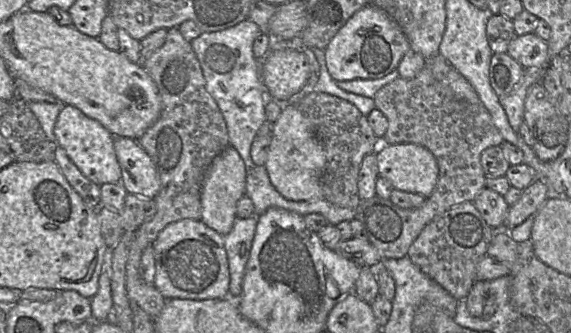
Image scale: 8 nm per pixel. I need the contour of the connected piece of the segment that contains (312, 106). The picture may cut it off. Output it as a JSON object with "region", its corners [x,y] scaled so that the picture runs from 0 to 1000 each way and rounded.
{"region":[[[543,276],[520,318],[543,363],[546,396],[569,456],[571,492],[560,532],[567,598],[599,625],[623,628],[632,604],[625,547],[634,480],[651,456],[660,459],[669,426],[655,405],[643,354],[606,300],[571,279]]]}

